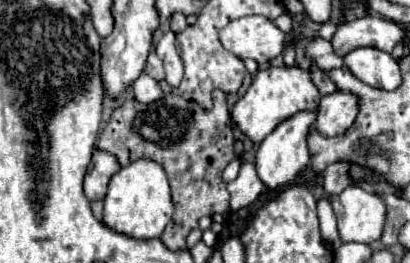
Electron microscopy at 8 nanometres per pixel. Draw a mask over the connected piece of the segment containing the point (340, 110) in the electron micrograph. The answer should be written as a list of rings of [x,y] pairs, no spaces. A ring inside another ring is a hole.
[[[334,91],[330,95],[324,95],[320,101],[316,129],[326,137],[340,135],[354,123],[356,115],[358,115],[358,95]]]

